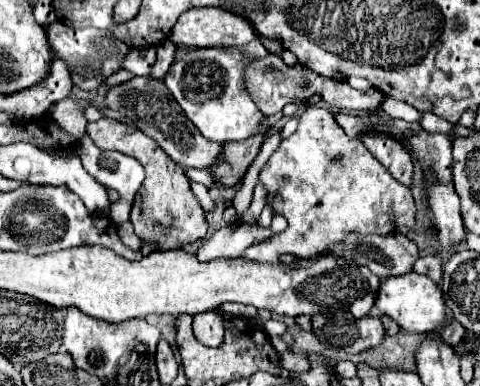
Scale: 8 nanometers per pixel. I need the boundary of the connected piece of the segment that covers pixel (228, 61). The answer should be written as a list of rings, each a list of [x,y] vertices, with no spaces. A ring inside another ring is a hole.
[[[259,38],[237,48],[193,48],[187,58],[175,58],[165,86],[183,108],[185,116],[199,128],[199,132],[211,142],[237,142],[257,134],[269,134],[277,116],[265,116],[253,104],[245,90],[243,64],[251,58],[263,58],[265,46]]]

